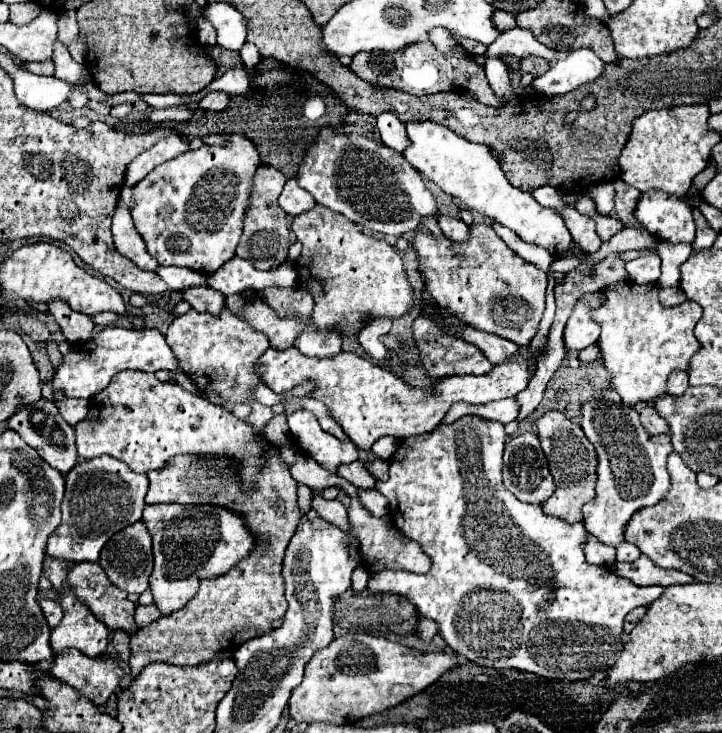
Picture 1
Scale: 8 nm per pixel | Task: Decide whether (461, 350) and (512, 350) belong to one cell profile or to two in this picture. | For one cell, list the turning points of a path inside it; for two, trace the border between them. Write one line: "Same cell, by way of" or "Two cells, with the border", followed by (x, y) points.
Two cells, with the border (455, 333), (456, 336), (460, 336), (460, 338), (478, 347), (494, 366)

